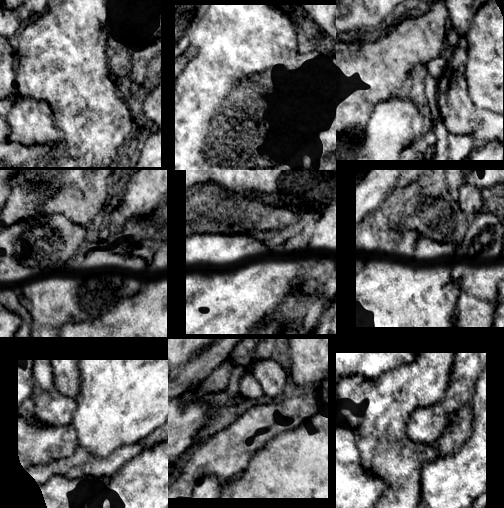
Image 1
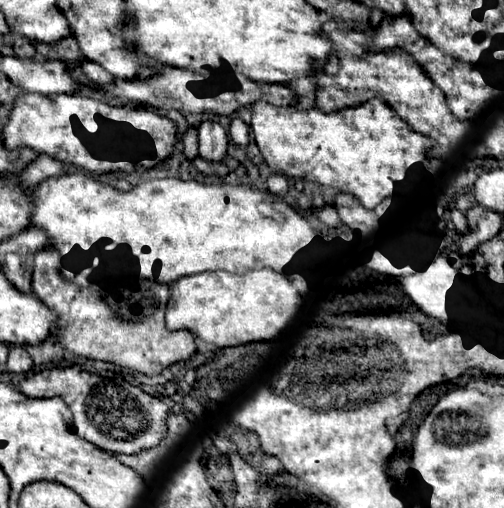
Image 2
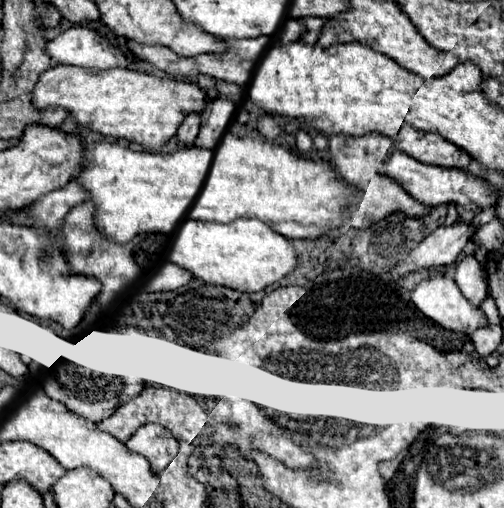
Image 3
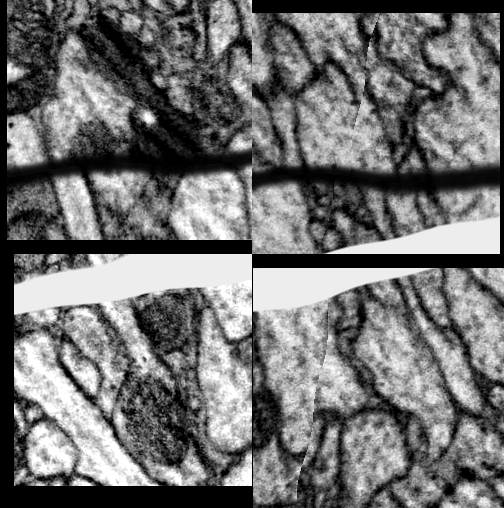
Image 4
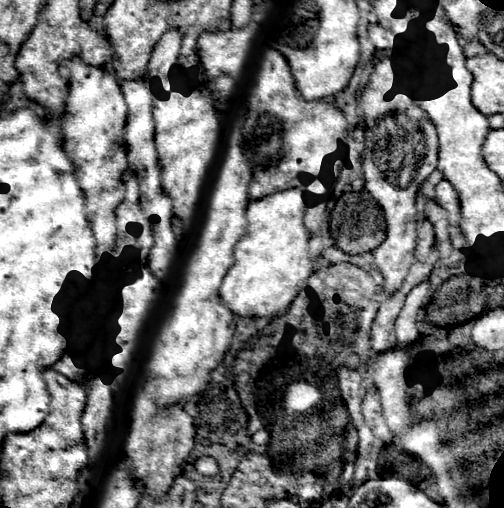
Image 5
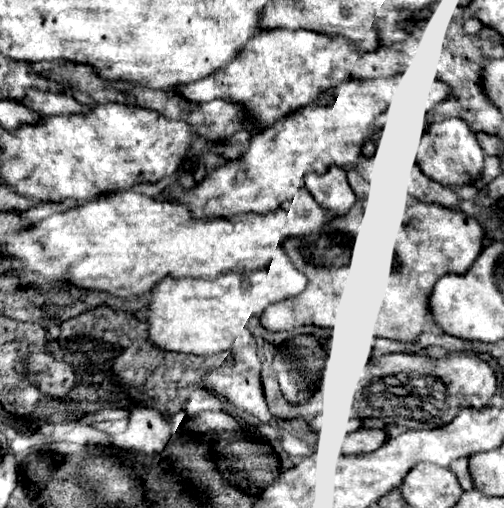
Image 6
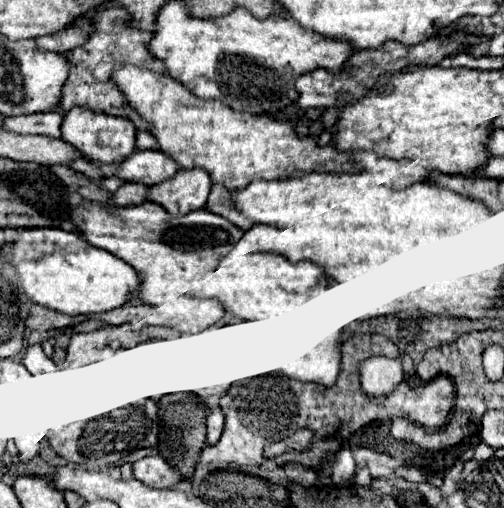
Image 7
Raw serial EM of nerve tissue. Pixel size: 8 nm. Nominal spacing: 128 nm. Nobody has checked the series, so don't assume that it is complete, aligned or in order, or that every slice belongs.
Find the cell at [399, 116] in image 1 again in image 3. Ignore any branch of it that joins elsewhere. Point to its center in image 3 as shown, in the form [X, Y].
[437, 299]

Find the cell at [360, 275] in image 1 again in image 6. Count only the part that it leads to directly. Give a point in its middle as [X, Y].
[80, 158]

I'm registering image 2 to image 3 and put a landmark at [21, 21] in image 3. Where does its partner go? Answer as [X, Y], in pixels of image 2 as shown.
[7, 47]

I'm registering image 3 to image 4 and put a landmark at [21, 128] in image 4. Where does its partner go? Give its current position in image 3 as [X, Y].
[378, 484]

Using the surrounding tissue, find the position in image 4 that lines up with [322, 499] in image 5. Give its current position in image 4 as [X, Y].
[78, 36]

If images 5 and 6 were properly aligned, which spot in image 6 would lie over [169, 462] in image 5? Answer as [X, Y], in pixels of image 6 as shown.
[11, 250]

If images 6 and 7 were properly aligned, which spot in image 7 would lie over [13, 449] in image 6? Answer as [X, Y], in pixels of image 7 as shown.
[446, 487]

